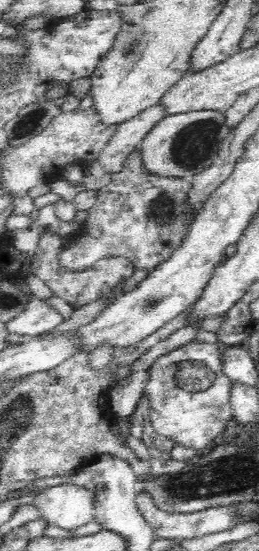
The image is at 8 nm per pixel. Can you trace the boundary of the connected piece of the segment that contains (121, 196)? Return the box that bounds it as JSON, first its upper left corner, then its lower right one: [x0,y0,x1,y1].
[60,148,192,292]

